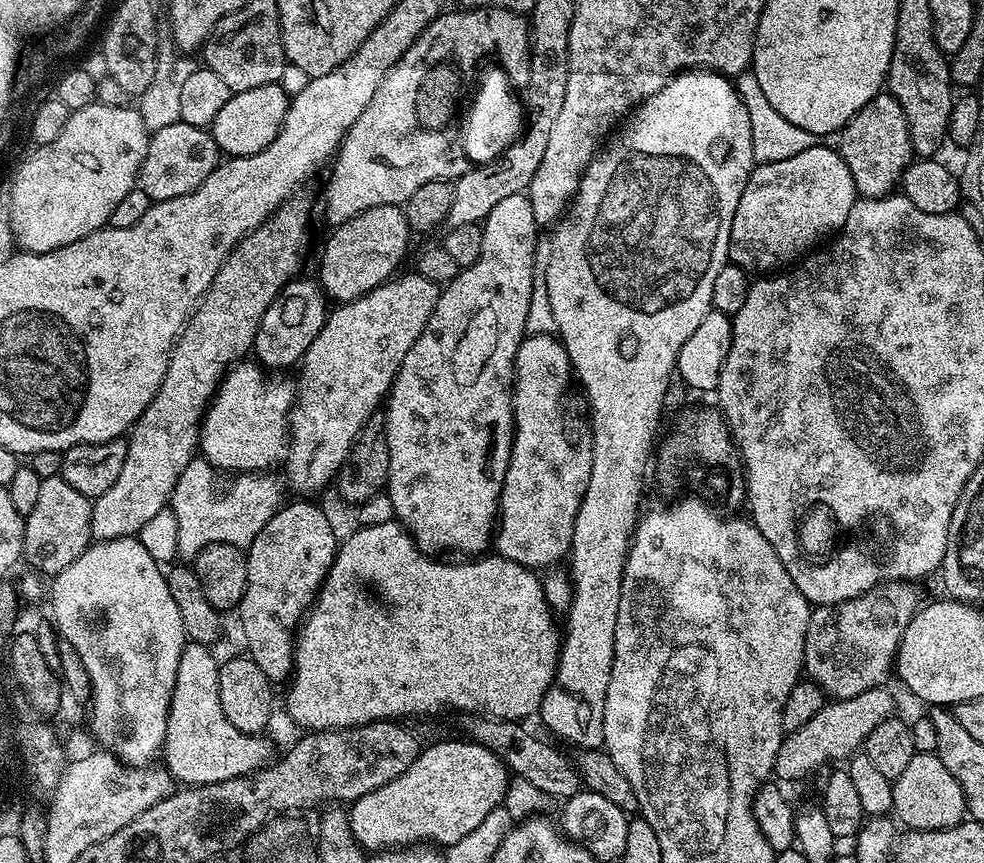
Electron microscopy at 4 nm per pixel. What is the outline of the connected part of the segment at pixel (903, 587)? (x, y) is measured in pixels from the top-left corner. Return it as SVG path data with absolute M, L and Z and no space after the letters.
M889 581L841 604L813 607L804 647L803 671L807 679L837 701L881 687L888 672L890 676L893 671L902 634L906 634L906 626L910 626L912 616L922 604L912 588L915 587L903 581Z

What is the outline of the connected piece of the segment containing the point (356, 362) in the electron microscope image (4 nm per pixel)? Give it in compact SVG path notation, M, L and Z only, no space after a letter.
M416 270L410 272L409 276L397 275L385 280L364 296L334 307L336 309L333 312L331 309L322 330L318 330L318 338L310 342L304 359L300 361L300 380L298 379L296 402L292 405L290 419L286 424L290 435L286 440L286 459L282 464L293 490L300 492L296 494L316 492L335 481L340 467L348 459L348 451L352 449L358 430L362 430L364 423L373 419L385 403L410 346L418 342L418 334L422 334L430 314L434 314L442 291L441 285L420 276Z

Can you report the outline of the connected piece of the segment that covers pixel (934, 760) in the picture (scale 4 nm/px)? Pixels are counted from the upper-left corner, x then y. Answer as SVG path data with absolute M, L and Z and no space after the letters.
M917 752L914 758L910 758L906 770L902 770L902 774L892 781L892 789L892 812L901 825L905 824L905 829L917 832L942 830L958 826L966 818L968 808L963 788L954 774L946 770L935 752Z

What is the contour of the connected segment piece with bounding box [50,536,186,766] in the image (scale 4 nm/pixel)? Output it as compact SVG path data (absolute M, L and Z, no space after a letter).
M123 536L122 538L114 538L113 540L98 540L89 544L88 549L84 551L80 557L74 562L70 562L70 566L66 566L66 570L62 570L54 577L50 584L50 596L52 592L52 616L54 627L66 642L70 642L70 646L74 646L78 658L82 662L82 666L87 664L96 664L96 666L104 666L108 668L108 678L114 680L114 684L118 684L118 688L114 690L134 690L134 706L130 704L130 740L132 740L132 730L134 730L134 756L130 758L130 766L148 766L153 763L161 755L164 747L164 739L166 738L166 722L168 721L168 700L172 697L172 686L176 682L176 663L180 660L181 653L184 652L186 637L184 637L184 615L185 613L178 606L175 596L172 595L170 586L168 585L168 576L163 572L161 565L156 563L154 558L150 558L150 554L146 554L146 546L142 546L142 542L136 536Z

